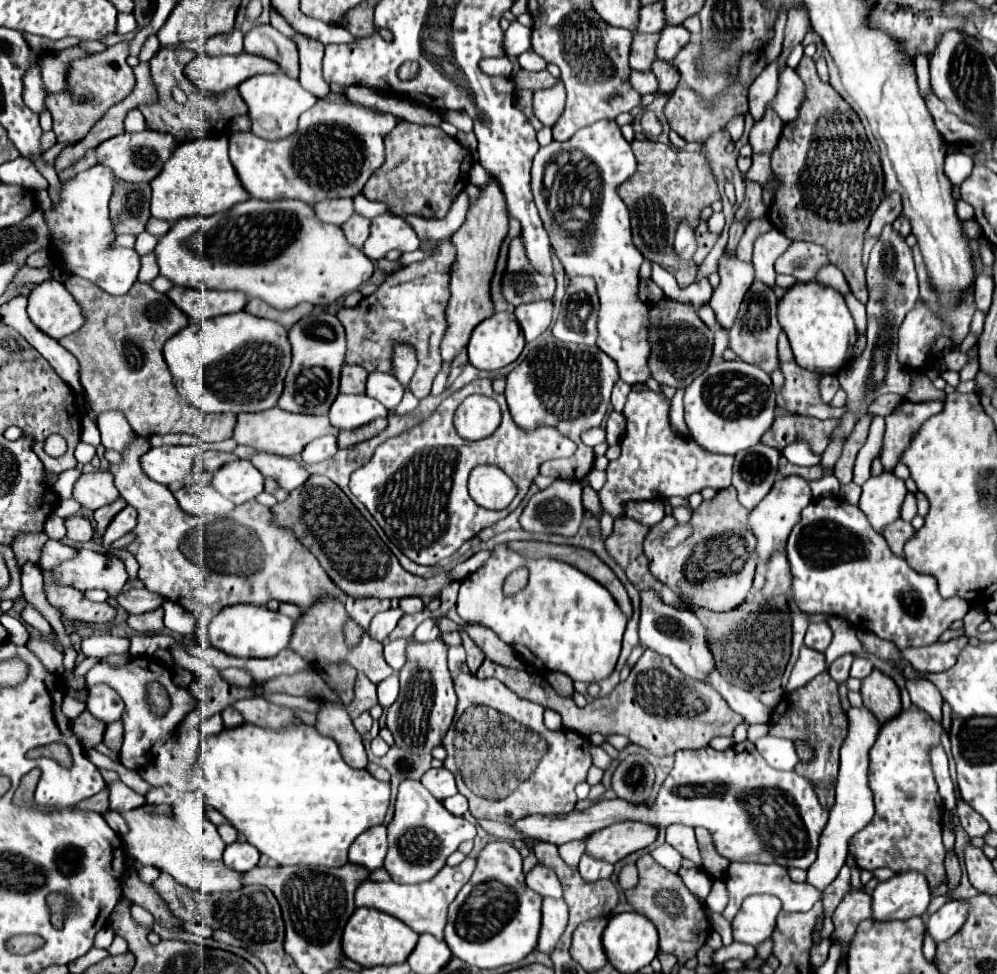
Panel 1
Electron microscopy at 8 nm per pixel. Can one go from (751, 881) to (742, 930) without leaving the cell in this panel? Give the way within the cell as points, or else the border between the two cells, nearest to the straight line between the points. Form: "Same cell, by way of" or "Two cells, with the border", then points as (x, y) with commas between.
Two cells, with the border (731, 922), (740, 911), (744, 900), (754, 894), (771, 894), (778, 897), (782, 903), (782, 910)

